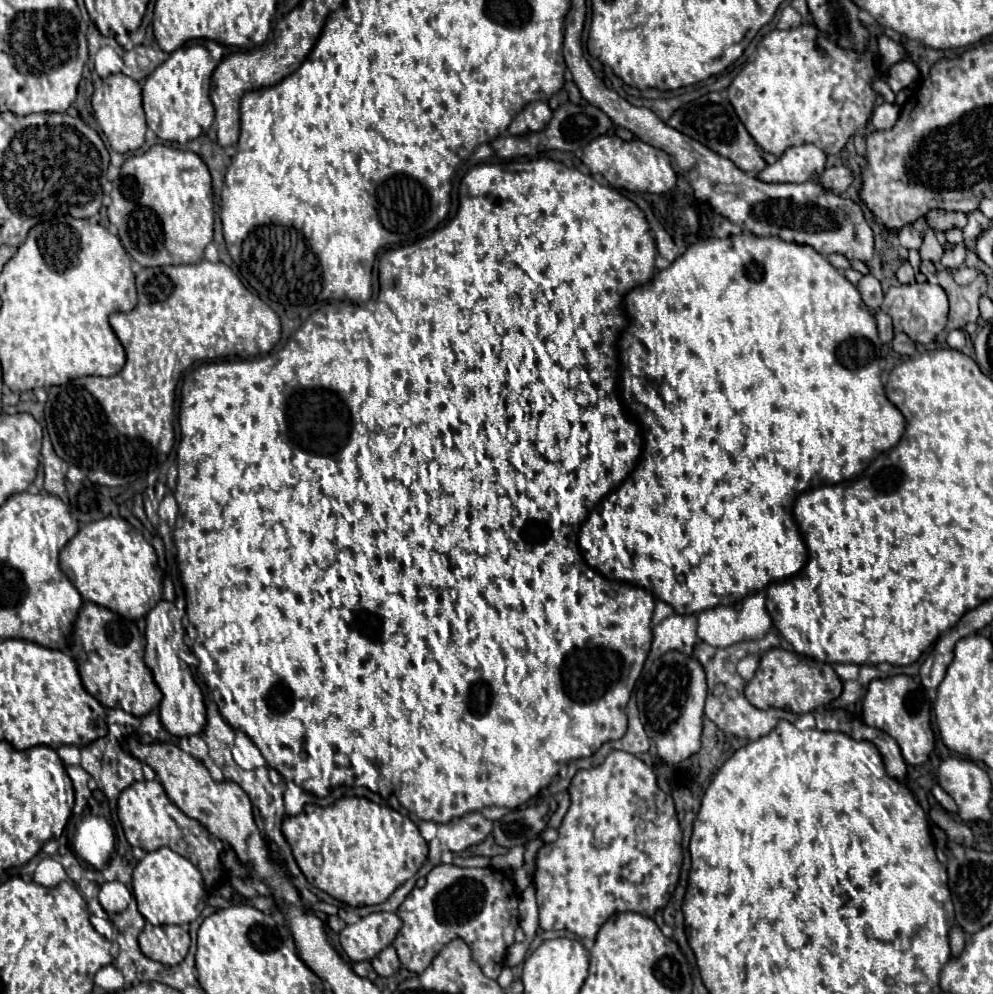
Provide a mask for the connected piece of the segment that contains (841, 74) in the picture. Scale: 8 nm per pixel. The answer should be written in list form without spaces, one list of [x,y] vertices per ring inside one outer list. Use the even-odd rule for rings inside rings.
[[[802,24],[798,28],[772,30],[762,38],[756,48],[756,58],[748,62],[728,86],[728,100],[748,134],[764,152],[780,156],[786,148],[808,142],[816,144],[824,154],[838,154],[850,136],[866,134],[866,122],[878,98],[878,94],[872,92],[876,72],[878,68],[872,52],[864,52],[864,56],[844,52],[842,48],[836,48],[836,44],[832,44],[832,40],[828,40],[814,24]]]

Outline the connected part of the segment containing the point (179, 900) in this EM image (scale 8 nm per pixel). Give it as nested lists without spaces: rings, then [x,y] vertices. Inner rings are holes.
[[[158,848],[148,852],[132,874],[132,892],[138,902],[140,914],[154,926],[166,924],[188,924],[198,918],[198,902],[204,894],[202,874],[184,856],[172,852],[170,848]]]

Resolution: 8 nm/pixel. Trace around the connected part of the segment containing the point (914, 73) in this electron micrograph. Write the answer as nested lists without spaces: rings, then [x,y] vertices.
[[[902,60],[902,62],[898,62],[898,64],[894,64],[890,68],[890,72],[888,72],[888,84],[890,84],[892,92],[900,92],[900,90],[912,86],[918,80],[918,76],[920,76],[918,68],[912,62]]]

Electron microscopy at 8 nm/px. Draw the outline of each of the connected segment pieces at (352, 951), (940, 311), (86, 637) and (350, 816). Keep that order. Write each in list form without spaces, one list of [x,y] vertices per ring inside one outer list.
[[[374,912],[340,932],[340,944],[352,962],[372,960],[380,950],[392,944],[400,930],[400,918],[392,912]]]
[[[916,282],[916,284],[902,284],[902,286],[890,286],[884,294],[882,310],[892,318],[894,330],[904,332],[914,342],[920,342],[924,346],[932,344],[934,338],[944,330],[948,320],[948,296],[938,284],[928,282]]]
[[[84,602],[82,608],[78,610],[78,616],[76,616],[74,626],[72,626],[70,652],[72,652],[72,656],[74,656],[74,652],[78,656],[76,662],[78,662],[78,670],[80,670],[84,688],[104,708],[122,708],[124,712],[128,712],[132,716],[144,716],[144,714],[158,708],[162,696],[160,696],[160,690],[156,688],[156,684],[152,680],[152,672],[148,672],[148,666],[144,664],[144,638],[132,620],[126,620],[120,614],[116,614],[108,608],[102,608],[98,604]]]
[[[344,796],[334,804],[322,808],[316,804],[306,804],[296,816],[286,816],[282,822],[282,832],[292,846],[294,858],[304,872],[306,880],[330,894],[332,898],[346,902],[350,906],[382,904],[398,886],[412,878],[428,856],[428,844],[420,836],[418,826],[385,804],[374,804],[368,798]]]

